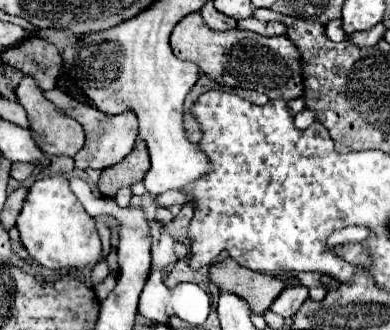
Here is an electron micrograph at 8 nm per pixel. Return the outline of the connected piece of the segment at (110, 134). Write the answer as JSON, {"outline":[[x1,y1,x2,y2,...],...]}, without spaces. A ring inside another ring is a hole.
{"outline":[[53,88,49,92,43,92,57,108,61,108,63,112,67,112,69,116,73,116,85,130,85,146,75,154,75,168,109,168,117,162,121,162,135,146,137,140,137,116,135,112,127,110,123,114,115,114,115,116,107,116,105,112,99,112,99,108,91,106,91,104,83,104,73,100,71,96,67,96,63,90]]}

